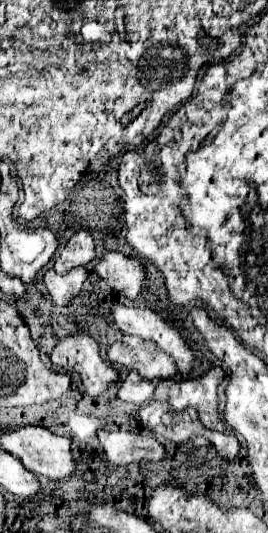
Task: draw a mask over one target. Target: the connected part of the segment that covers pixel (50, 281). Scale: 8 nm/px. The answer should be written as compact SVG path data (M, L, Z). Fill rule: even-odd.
M83 267L71 269L65 275L59 275L53 269L47 269L43 275L43 283L57 307L71 305L73 299L79 295L85 279L87 279L87 271Z

